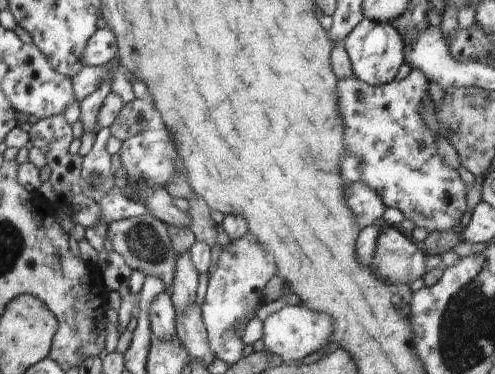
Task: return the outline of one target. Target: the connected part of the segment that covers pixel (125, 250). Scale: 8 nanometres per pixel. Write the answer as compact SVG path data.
M138 216L118 220L108 224L108 240L112 242L113 252L118 252L126 260L132 271L138 270L145 276L158 276L171 291L175 282L177 253L171 244L170 230L167 225L154 216Z

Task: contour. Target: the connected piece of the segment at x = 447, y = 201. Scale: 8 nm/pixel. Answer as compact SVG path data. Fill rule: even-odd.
M414 70L404 80L392 80L391 84L371 86L358 77L339 78L339 108L343 114L344 144L347 154L343 157L342 172L346 184L364 182L380 194L384 205L398 209L404 218L414 222L416 228L425 228L427 232L448 232L462 218L466 210L466 186L462 184L457 170L444 166L440 160L434 138L426 124L422 122L416 110L426 94L428 80L420 70Z

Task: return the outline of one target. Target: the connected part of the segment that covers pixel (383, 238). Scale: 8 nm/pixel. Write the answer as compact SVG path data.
M388 225L380 230L372 268L390 284L410 285L425 276L426 256L405 234Z

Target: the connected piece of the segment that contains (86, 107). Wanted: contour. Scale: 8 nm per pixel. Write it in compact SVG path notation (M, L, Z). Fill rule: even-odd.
M117 58L112 60L112 62L108 62L108 64L105 65L108 76L104 78L104 82L102 82L100 88L80 101L79 119L83 124L84 132L98 133L98 112L102 109L102 104L104 104L106 96L112 93L110 82L112 82L112 74L116 72L116 68L118 68L119 65Z

